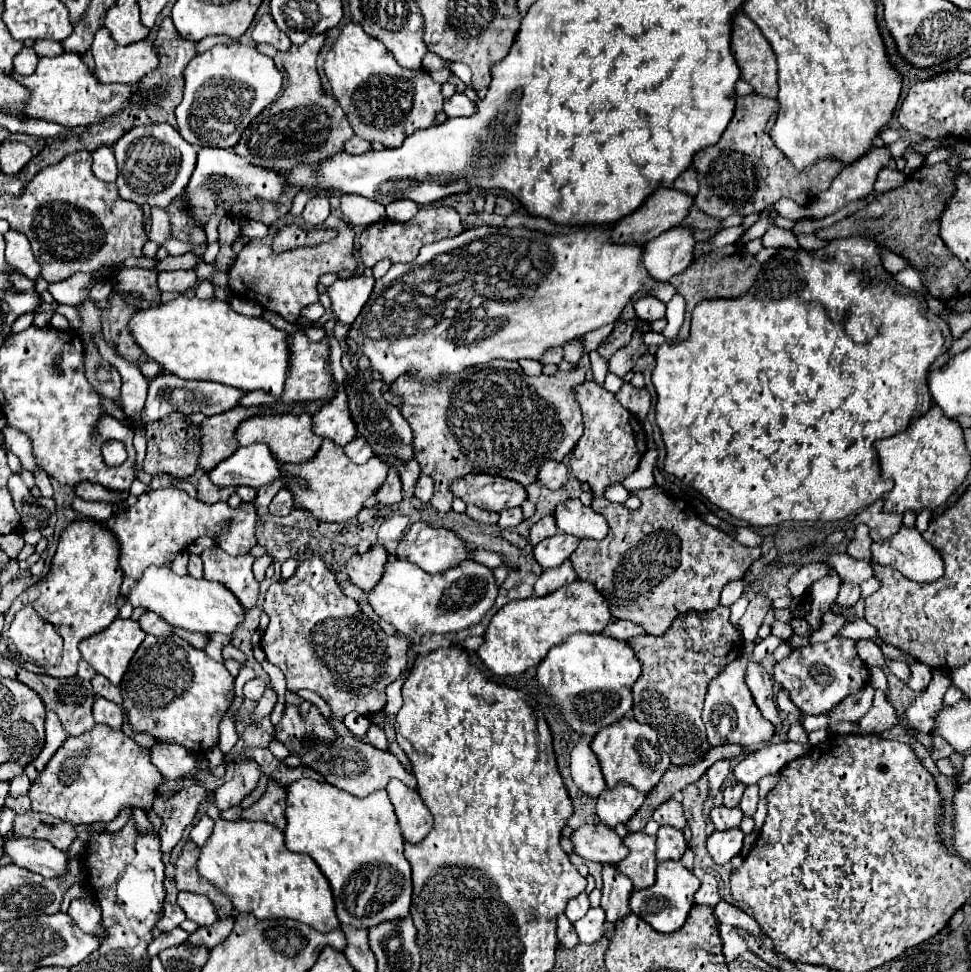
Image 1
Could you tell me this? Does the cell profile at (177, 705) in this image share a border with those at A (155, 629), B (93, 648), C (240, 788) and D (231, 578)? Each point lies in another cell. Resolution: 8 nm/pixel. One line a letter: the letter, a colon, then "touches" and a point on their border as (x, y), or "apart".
A: touches (161, 636)
B: touches (131, 659)
C: apart
D: apart

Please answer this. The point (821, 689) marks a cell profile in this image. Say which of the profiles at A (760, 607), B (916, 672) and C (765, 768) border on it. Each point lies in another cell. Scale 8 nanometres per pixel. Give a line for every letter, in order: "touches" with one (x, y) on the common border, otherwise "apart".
A: apart
B: apart
C: apart

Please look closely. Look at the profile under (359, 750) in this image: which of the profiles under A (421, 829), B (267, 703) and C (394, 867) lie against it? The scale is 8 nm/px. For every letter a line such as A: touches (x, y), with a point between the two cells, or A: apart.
A: touches (400, 782)
B: apart
C: touches (352, 793)

